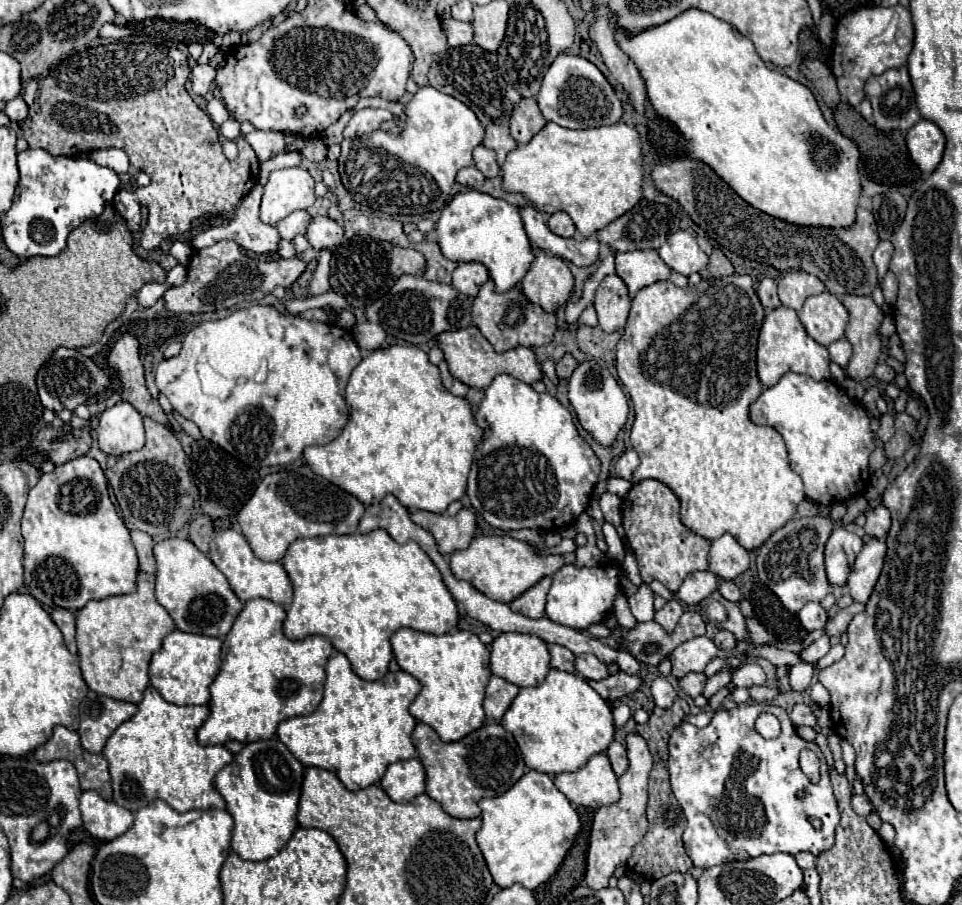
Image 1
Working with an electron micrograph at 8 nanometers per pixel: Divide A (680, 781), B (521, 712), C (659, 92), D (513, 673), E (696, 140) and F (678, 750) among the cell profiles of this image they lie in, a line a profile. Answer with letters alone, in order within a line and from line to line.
A F
B
C E
D

